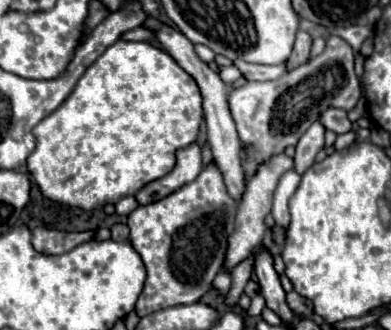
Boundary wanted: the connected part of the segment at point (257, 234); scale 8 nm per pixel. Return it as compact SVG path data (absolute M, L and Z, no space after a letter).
M276 155L274 159L262 163L262 167L258 169L258 173L252 179L246 179L246 195L242 195L242 203L238 207L236 213L236 223L234 223L234 233L228 237L228 251L224 257L224 271L232 271L240 261L248 259L254 253L254 247L258 247L258 243L262 243L262 237L266 233L266 225L264 225L264 217L270 213L272 207L272 195L274 189L278 185L278 179L282 173L290 171L294 167L294 161L288 155Z

